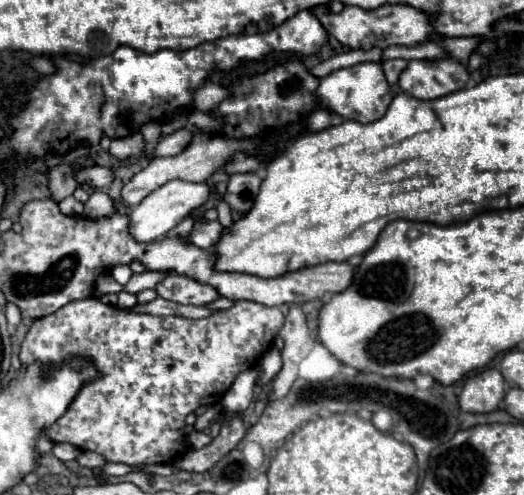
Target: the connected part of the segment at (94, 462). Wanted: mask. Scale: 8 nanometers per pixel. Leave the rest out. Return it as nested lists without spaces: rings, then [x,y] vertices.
[[[82,452],[76,462],[82,466],[88,466],[88,468],[102,468],[108,460],[96,452]]]

